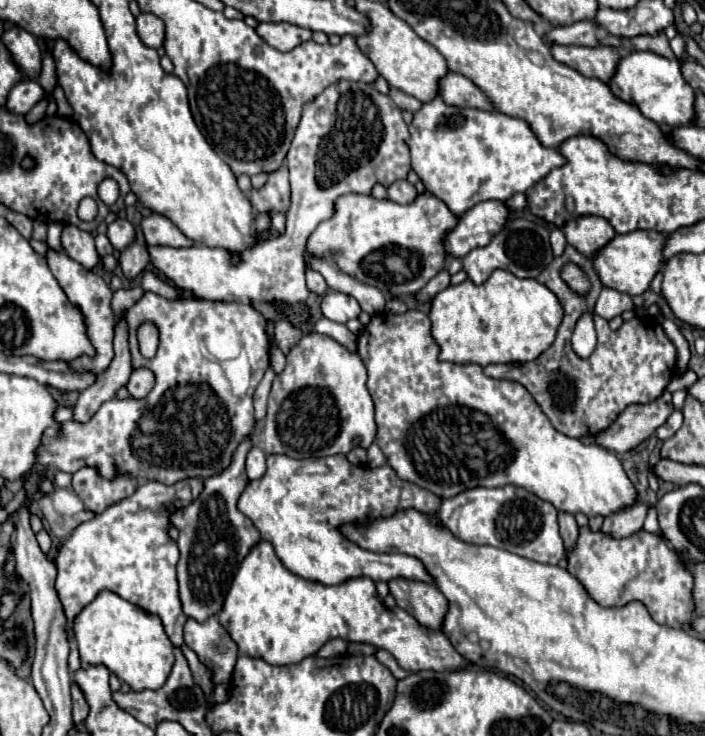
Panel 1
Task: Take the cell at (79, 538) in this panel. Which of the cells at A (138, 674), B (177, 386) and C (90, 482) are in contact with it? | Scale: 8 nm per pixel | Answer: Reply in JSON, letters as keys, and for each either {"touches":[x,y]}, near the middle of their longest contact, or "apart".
{"A":{"touches":[132,604]},"B":{"touches":[171,484]},"C":{"touches":[119,500]}}

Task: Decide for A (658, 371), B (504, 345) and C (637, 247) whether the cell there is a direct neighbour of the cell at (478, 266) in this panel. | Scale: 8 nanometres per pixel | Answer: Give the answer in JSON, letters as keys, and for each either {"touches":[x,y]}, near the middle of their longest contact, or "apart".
{"A":{"touches":[544,267]},"B":{"touches":[495,270]},"C":"apart"}

